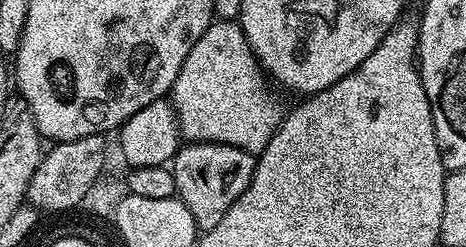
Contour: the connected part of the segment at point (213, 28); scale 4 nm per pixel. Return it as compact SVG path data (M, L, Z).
M214 21L209 28L195 41L187 61L183 61L183 69L179 69L179 77L175 77L175 85L171 92L171 102L175 112L177 126L186 140L195 143L222 143L235 149L243 149L247 154L256 156L271 141L283 118L283 110L277 99L265 88L267 76L261 69L261 63L247 37L241 31L240 22Z

